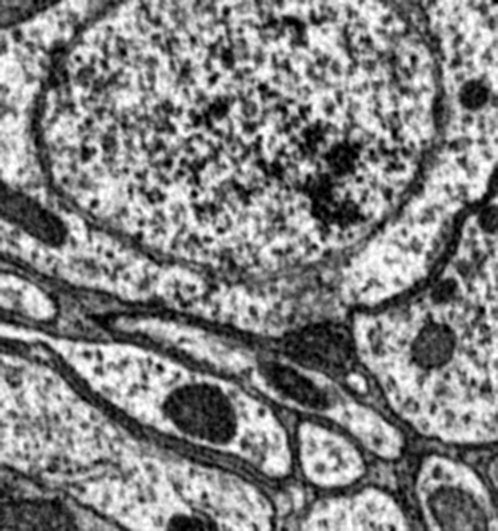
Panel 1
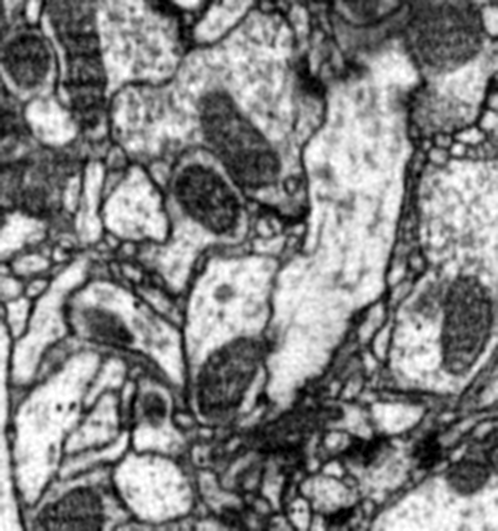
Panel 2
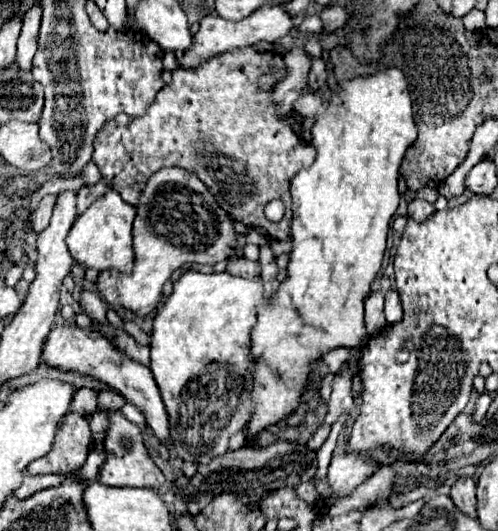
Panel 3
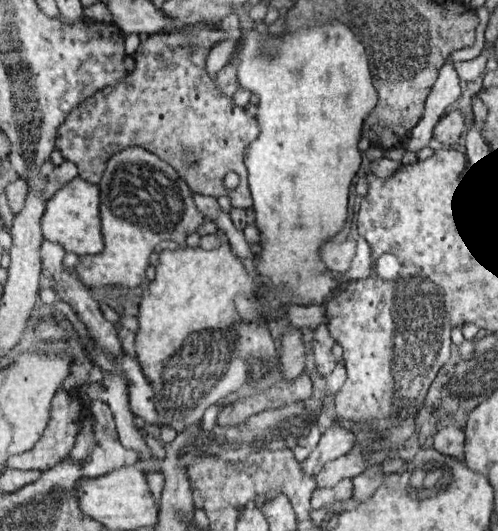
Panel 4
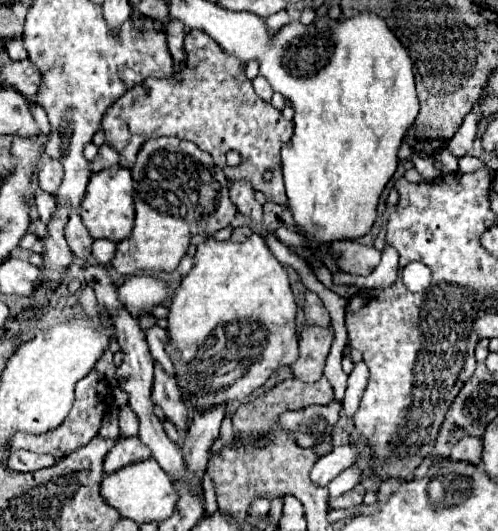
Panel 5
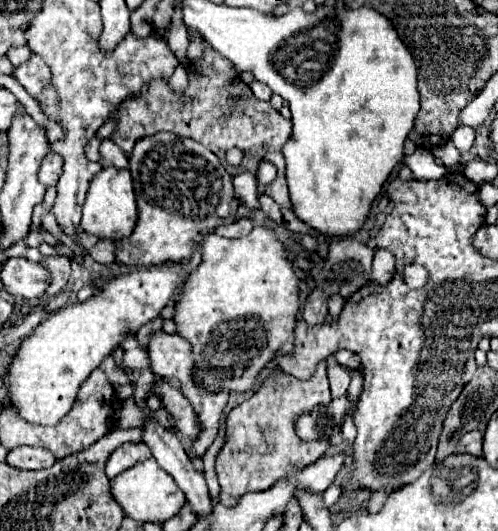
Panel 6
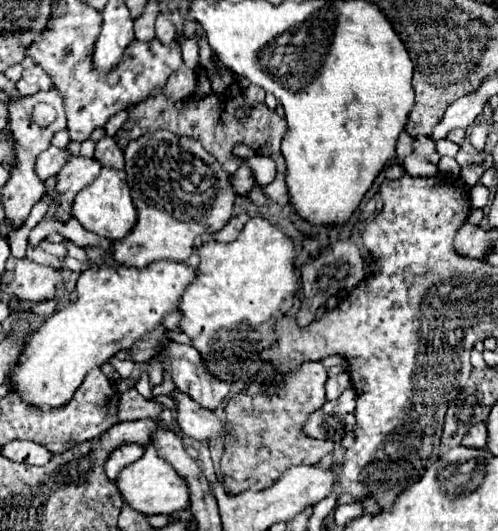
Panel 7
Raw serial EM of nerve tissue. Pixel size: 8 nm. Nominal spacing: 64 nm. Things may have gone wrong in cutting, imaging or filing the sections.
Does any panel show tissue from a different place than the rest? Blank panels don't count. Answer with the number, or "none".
1

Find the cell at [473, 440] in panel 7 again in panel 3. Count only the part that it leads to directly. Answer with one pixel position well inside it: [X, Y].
[464, 492]

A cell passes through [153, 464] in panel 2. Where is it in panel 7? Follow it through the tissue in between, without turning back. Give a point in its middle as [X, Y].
[151, 485]

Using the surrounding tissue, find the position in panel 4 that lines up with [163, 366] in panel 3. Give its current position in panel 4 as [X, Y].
[146, 347]

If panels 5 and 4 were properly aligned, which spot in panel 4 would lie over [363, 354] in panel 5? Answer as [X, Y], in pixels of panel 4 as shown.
[339, 347]

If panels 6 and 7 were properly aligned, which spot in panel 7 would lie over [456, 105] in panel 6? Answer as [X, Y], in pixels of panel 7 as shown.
[451, 102]

